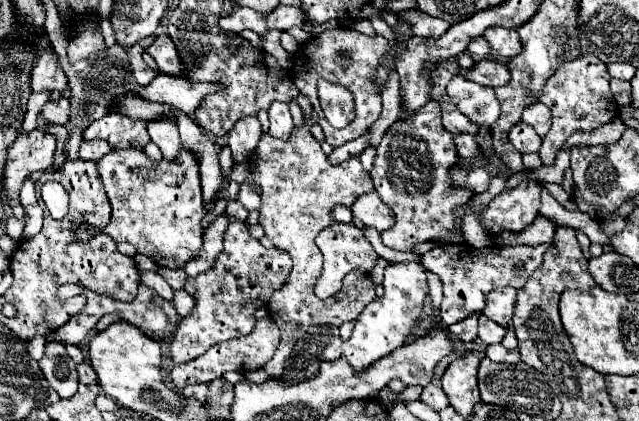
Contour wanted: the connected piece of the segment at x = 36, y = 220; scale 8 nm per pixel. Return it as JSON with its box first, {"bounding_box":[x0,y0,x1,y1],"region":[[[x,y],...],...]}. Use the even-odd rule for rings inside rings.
{"bounding_box":[20,205,42,239],"region":[[[32,205],[26,209],[28,211],[28,221],[26,221],[26,227],[24,227],[24,233],[20,239],[30,239],[34,237],[34,233],[38,233],[42,229],[42,207],[40,205]]]}

